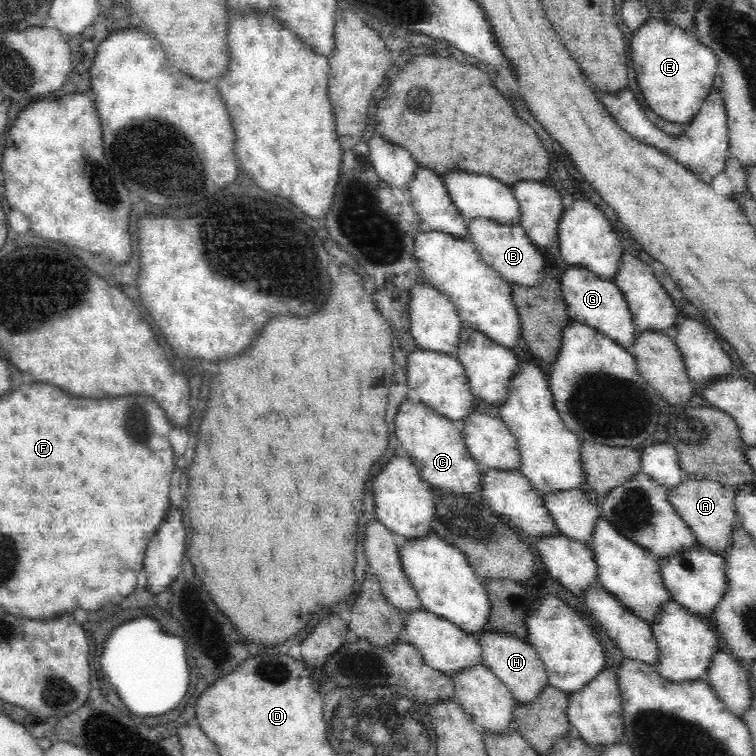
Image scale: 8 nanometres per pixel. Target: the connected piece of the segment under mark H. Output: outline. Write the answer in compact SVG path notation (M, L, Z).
M482 630L476 634L485 666L510 689L514 701L531 701L548 683L547 673L538 651L526 640L508 631Z

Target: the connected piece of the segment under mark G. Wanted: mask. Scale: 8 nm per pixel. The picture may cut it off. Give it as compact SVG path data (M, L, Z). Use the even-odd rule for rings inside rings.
M569 265L559 282L561 293L570 320L581 322L599 330L628 349L636 334L623 294L614 281L601 279L591 270L580 265Z

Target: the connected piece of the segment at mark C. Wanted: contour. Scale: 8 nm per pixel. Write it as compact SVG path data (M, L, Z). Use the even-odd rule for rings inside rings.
M408 399L400 402L392 423L398 445L404 448L406 457L418 467L420 476L426 482L454 492L478 492L477 480L481 475L481 465L470 457L456 422L437 414L423 403L414 404Z

